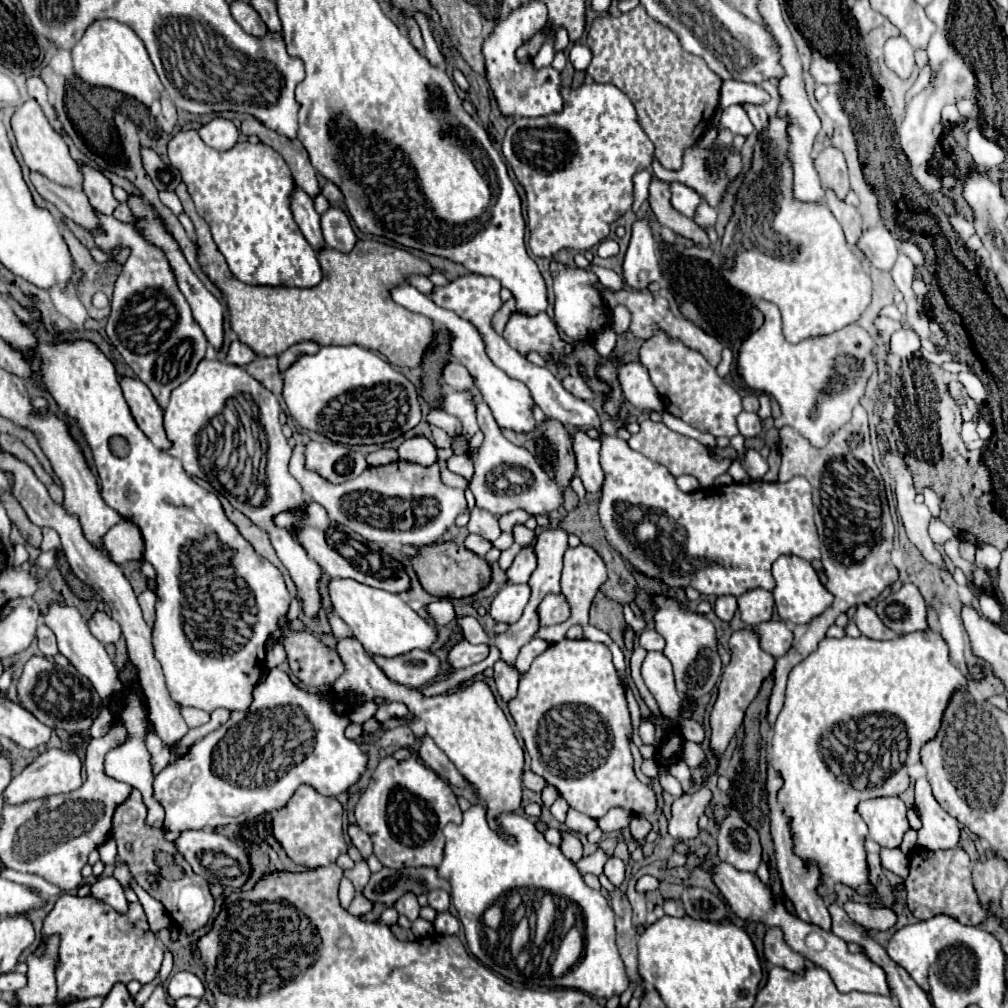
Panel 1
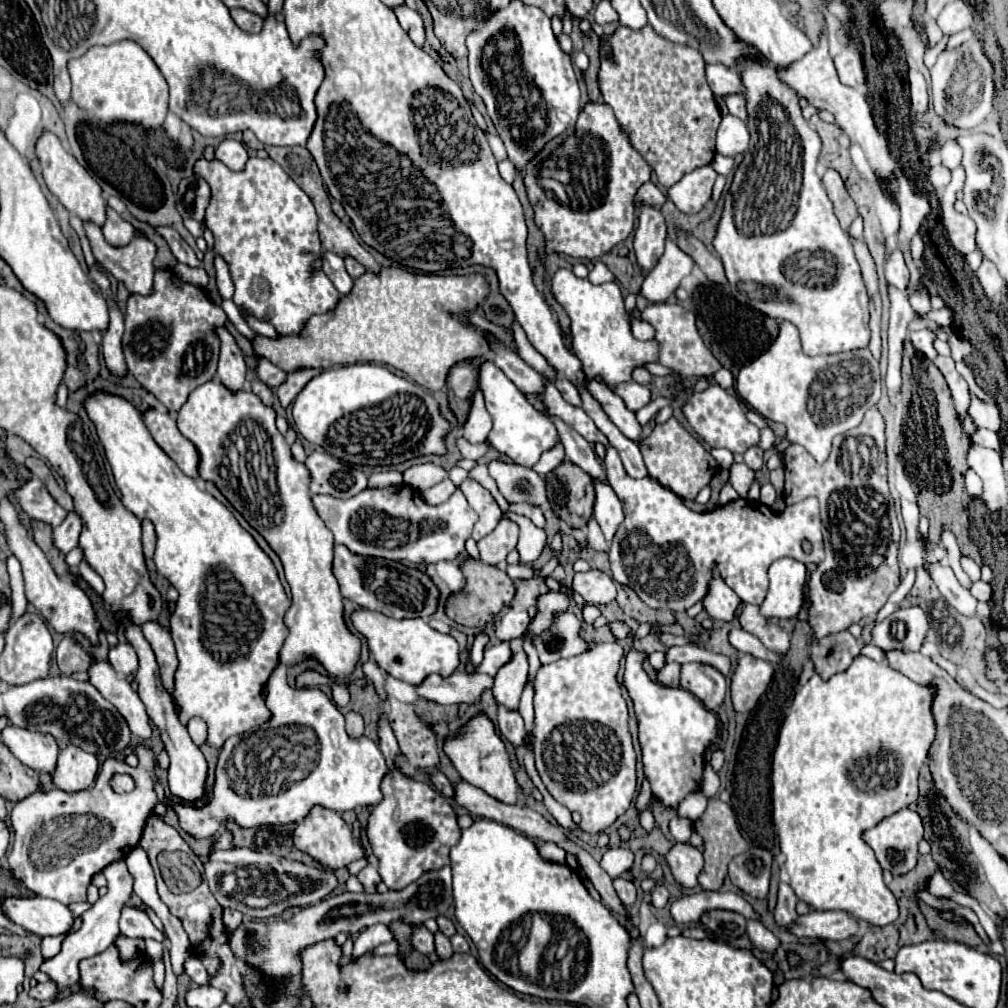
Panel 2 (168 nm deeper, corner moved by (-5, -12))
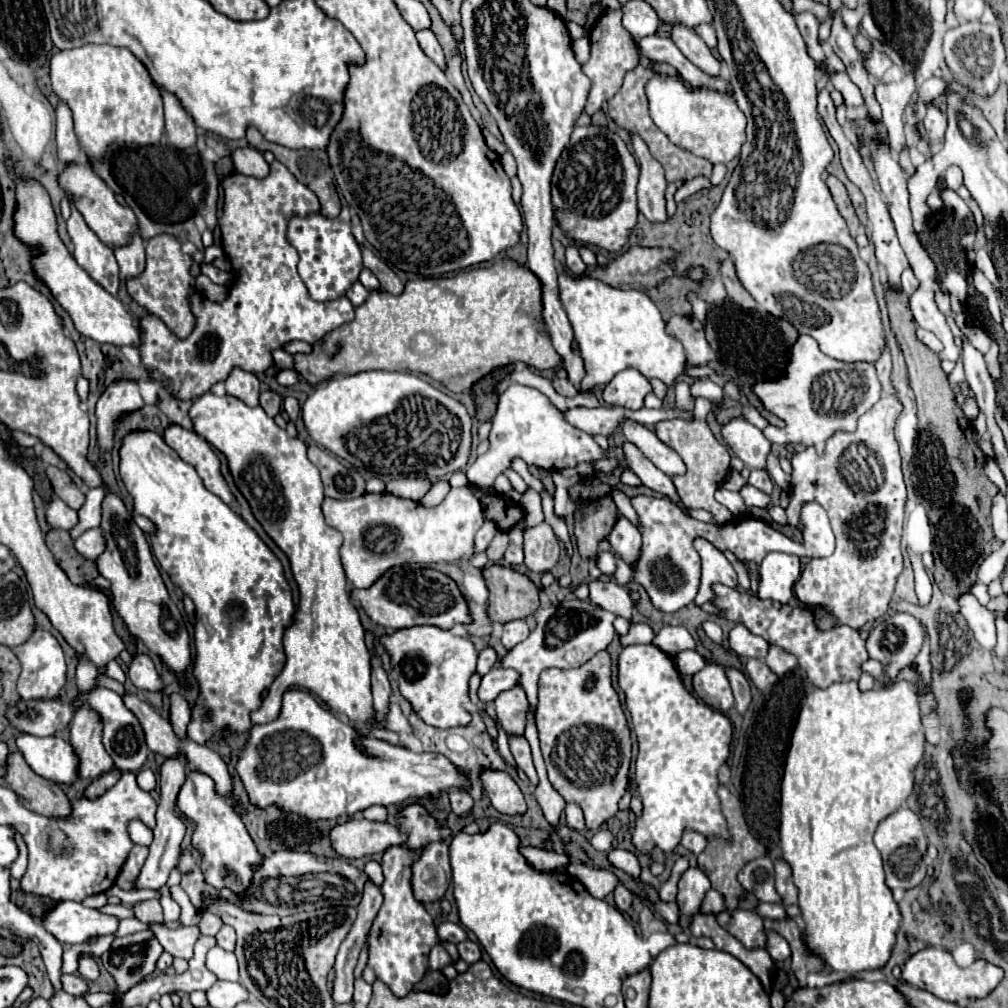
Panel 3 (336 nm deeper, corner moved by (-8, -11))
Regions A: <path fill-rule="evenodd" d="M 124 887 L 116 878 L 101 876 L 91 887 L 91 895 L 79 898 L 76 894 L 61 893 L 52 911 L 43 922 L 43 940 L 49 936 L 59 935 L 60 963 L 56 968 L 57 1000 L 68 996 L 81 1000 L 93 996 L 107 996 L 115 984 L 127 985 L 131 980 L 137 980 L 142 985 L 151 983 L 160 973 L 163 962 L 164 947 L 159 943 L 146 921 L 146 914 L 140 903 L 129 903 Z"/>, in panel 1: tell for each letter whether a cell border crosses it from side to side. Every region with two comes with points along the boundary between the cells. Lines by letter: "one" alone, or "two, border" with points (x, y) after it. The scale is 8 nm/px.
A: two, border (90, 895), (104, 901), (121, 914), (127, 909), (129, 903)

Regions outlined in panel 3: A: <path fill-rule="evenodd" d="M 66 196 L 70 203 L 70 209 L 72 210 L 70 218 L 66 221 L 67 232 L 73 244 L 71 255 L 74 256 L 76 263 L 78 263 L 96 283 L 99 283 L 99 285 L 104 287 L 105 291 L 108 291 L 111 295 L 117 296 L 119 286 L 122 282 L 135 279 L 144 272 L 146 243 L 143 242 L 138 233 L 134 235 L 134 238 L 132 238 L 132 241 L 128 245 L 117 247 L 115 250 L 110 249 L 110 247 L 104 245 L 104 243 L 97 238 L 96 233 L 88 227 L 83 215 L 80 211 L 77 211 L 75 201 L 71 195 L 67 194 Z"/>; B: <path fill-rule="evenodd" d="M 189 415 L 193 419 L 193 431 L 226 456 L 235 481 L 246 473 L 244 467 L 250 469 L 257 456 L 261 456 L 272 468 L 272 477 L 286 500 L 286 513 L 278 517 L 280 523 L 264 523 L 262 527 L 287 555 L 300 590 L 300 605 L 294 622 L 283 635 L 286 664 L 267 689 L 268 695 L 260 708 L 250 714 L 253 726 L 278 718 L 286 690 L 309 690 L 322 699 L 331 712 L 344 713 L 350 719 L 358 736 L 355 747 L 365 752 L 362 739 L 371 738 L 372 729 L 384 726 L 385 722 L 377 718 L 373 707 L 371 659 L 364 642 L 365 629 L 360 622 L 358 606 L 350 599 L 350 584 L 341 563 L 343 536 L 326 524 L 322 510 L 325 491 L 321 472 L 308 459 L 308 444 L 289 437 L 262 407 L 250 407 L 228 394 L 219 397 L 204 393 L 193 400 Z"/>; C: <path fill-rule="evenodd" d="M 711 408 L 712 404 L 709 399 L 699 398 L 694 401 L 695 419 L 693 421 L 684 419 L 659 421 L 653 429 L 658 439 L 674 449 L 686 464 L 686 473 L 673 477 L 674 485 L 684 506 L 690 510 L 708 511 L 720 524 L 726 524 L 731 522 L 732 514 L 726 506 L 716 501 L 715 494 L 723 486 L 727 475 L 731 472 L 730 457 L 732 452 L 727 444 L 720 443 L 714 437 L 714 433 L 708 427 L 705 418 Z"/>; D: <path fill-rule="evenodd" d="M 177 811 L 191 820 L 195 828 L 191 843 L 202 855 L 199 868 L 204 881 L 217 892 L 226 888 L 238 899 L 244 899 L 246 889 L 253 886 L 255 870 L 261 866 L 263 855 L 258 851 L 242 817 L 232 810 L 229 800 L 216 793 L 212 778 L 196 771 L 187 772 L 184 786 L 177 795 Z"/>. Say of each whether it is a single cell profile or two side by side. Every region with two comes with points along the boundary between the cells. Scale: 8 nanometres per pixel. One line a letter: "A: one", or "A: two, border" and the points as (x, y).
A: two, border (114, 250), (113, 255), (117, 262), (118, 276), (121, 282)
B: one
C: one
D: one

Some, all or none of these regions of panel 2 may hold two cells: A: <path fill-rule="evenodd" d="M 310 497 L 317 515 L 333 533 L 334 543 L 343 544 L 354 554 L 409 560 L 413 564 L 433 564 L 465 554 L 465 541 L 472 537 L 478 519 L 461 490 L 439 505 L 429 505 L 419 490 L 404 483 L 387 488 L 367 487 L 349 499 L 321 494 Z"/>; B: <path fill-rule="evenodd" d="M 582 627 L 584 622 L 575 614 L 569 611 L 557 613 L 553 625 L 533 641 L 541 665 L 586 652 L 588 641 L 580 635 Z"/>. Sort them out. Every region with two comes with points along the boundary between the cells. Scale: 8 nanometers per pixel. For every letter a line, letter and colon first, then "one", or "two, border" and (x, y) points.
A: one
B: one

